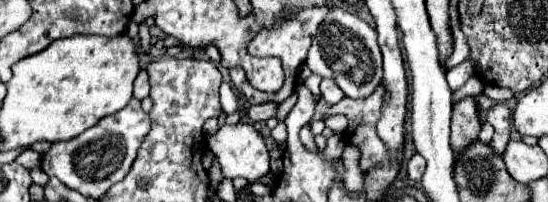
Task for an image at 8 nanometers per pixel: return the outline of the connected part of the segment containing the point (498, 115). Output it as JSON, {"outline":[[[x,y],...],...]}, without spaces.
{"outline":[[[494,104],[486,112],[486,122],[494,126],[494,138],[490,142],[494,154],[502,154],[508,140],[510,140],[510,128],[512,128],[512,110],[506,104]]]}

